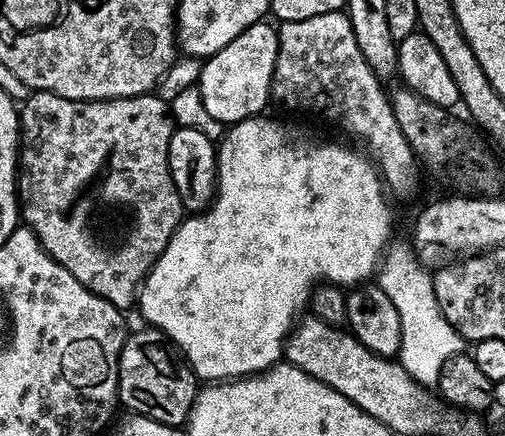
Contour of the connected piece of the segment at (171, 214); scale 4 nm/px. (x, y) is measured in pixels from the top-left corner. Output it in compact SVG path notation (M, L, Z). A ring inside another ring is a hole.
M34 91L19 108L17 198L19 216L24 227L31 229L47 250L47 254L51 254L51 258L55 258L61 266L71 270L71 274L75 274L75 278L79 278L79 282L83 282L87 290L99 294L99 298L107 298L107 302L122 310L129 310L132 304L134 307L139 289L145 282L145 275L153 269L155 262L163 254L167 242L171 242L175 230L181 225L183 219L179 190L175 190L175 182L171 178L169 169L169 143L174 127L170 105L156 94L124 96L118 100L72 100L56 96L54 92Z

